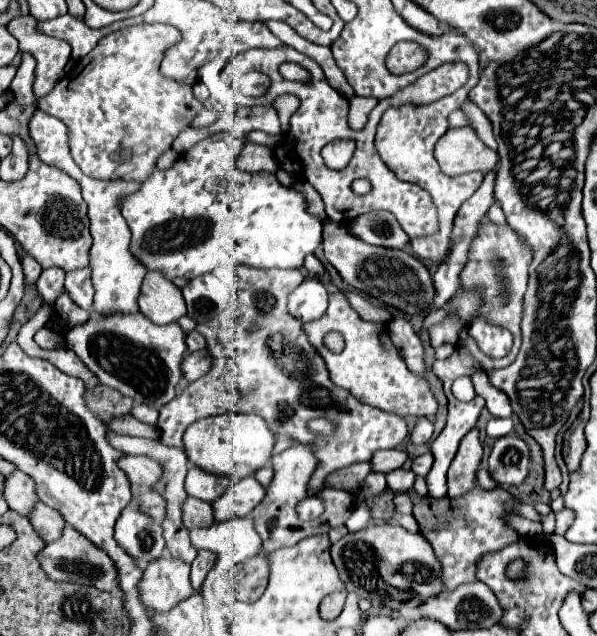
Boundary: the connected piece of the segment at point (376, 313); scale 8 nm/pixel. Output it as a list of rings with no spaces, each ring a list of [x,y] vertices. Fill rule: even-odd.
[[[346,293],[348,301],[352,303],[352,307],[360,313],[360,317],[364,321],[380,321],[380,323],[388,323],[392,319],[392,315],[384,309],[384,307],[376,307],[372,303],[368,303],[362,295],[358,293]]]

